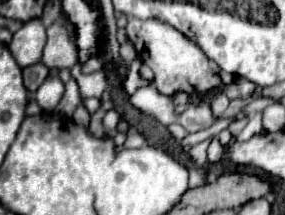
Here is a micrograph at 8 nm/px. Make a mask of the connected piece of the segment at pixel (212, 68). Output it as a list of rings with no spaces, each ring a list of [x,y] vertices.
[[[130,17],[126,25],[126,33],[128,39],[134,43],[134,47],[138,49],[138,57],[154,71],[156,89],[166,97],[172,97],[176,93],[194,95],[202,89],[204,83],[212,85],[214,75],[222,73],[222,69],[214,61],[210,61],[196,43],[190,43],[190,39],[186,39],[180,31],[174,31],[174,27],[158,19],[140,21]]]

